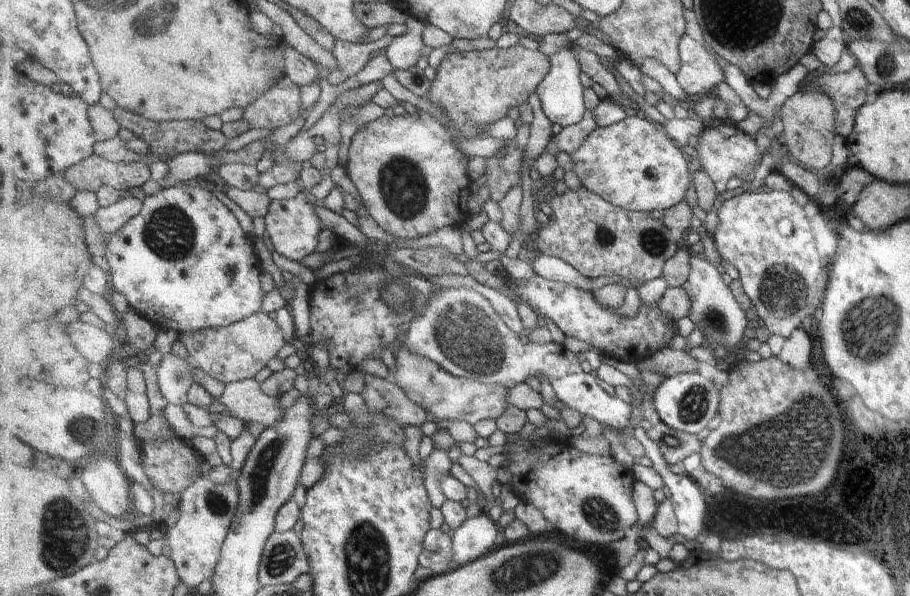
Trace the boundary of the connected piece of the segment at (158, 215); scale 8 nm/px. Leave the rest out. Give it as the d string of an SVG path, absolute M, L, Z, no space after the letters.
M200 182L184 183L183 186L171 187L163 189L156 195L150 195L144 200L144 207L141 214L132 218L119 232L112 234L108 242L108 253L105 256L110 266L110 274L112 278L113 289L126 297L130 308L136 309L144 317L153 320L155 324L169 330L175 329L184 332L193 332L196 330L205 330L208 328L221 328L230 324L245 320L255 313L261 313L262 302L264 299L264 290L261 284L261 275L264 271L261 267L261 260L255 251L254 241L252 237L245 233L241 228L239 220L235 218L235 214L219 200L217 195L209 189L204 189Z

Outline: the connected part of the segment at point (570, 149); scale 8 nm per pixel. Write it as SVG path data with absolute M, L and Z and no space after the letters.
M588 110L579 124L564 127L558 135L555 135L547 146L546 152L554 157L559 152L567 152L572 155L585 144L587 138L597 127L594 110Z

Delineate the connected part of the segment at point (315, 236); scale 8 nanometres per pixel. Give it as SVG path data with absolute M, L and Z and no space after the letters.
M308 192L299 193L294 199L272 201L265 218L268 236L279 254L292 261L301 262L312 255L319 244L319 234L323 229L321 218L313 210L312 198Z

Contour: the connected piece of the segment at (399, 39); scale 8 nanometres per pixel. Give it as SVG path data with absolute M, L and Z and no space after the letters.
M413 16L407 20L407 32L393 37L393 42L386 48L388 60L395 69L413 68L423 54L425 43L422 31L426 23Z

